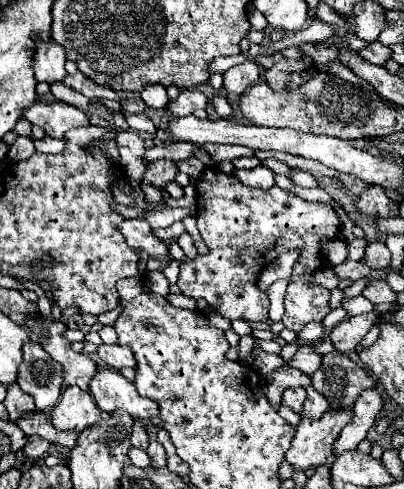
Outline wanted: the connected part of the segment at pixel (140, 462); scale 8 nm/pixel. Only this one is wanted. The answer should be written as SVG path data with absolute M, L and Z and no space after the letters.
M130 447L130 461L136 467L150 467L150 457L148 457L148 453L144 449Z

